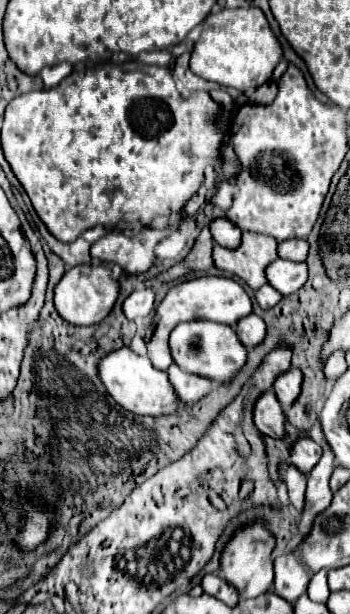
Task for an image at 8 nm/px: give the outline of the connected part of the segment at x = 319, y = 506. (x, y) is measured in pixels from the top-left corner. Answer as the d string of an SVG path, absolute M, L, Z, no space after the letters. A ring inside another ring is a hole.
M322 441L322 449L324 449L322 459L308 473L306 505L304 505L304 511L302 511L302 517L300 517L300 525L298 525L298 531L302 533L302 539L306 539L310 535L314 519L322 511L326 511L330 501L332 501L332 491L328 487L328 479L330 479L332 469L334 469L334 455L332 455L330 447L326 447L326 441Z

